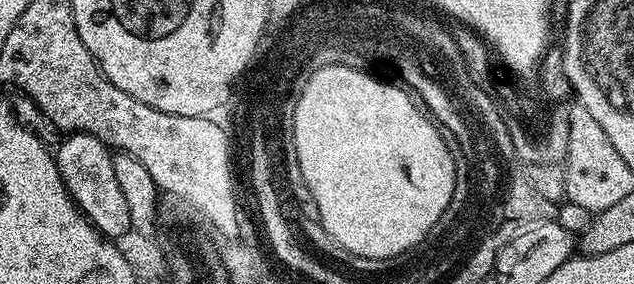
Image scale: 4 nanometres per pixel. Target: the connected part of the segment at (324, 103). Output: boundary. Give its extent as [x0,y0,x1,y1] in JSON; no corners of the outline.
[294,66,453,255]

